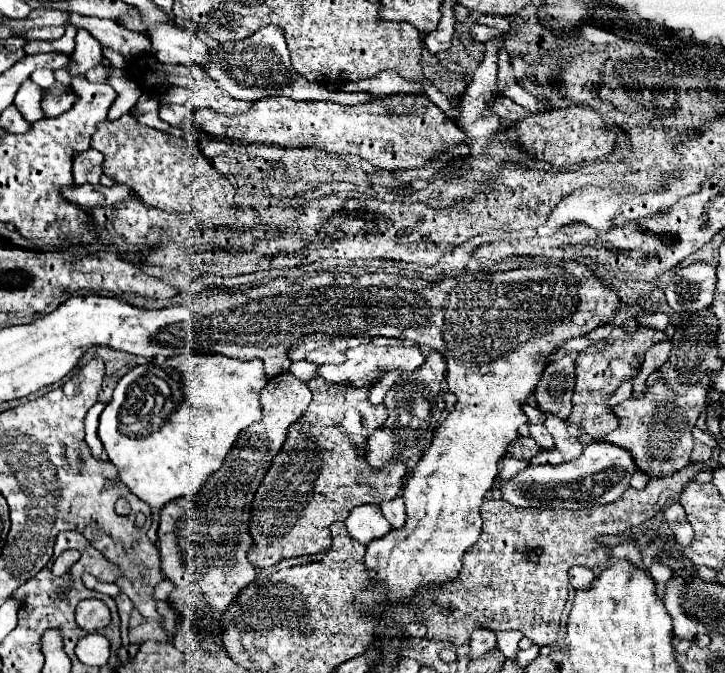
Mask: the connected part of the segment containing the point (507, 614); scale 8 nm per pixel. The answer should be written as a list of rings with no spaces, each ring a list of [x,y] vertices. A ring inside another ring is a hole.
[[[699,463],[687,465],[679,475],[651,479],[643,491],[627,487],[615,503],[597,507],[595,511],[527,511],[511,507],[503,499],[485,499],[481,505],[483,531],[479,541],[465,551],[459,577],[439,589],[429,589],[415,597],[415,611],[419,611],[419,615],[395,605],[381,617],[379,627],[419,621],[427,627],[427,639],[449,641],[453,645],[467,645],[477,625],[489,631],[517,629],[535,645],[555,643],[561,613],[569,595],[569,569],[573,565],[595,567],[605,563],[611,555],[611,547],[599,543],[597,537],[621,535],[627,529],[645,523],[659,513],[669,499],[677,499],[683,485],[701,469],[707,467]],[[529,551],[535,551],[539,559],[529,561]]]

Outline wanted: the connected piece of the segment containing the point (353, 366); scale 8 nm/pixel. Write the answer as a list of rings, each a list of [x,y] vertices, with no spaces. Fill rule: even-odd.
[[[359,345],[355,349],[351,349],[351,357],[341,363],[341,365],[321,365],[319,367],[319,375],[325,377],[331,383],[337,385],[351,385],[351,387],[369,387],[373,381],[377,381],[381,375],[387,375],[389,371],[401,371],[401,373],[409,373],[415,371],[423,365],[425,357],[421,355],[421,351],[417,347],[375,347],[375,345]]]

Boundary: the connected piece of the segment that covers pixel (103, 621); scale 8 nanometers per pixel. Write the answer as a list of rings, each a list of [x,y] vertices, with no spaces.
[[[85,599],[75,609],[75,621],[85,631],[99,631],[111,623],[111,613],[103,601]]]

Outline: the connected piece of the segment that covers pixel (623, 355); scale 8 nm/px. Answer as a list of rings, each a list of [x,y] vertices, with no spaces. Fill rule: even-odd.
[[[615,327],[611,331],[611,337],[607,339],[605,349],[599,351],[595,347],[589,347],[589,349],[581,351],[575,361],[577,383],[575,383],[575,391],[573,391],[573,409],[571,409],[567,423],[581,425],[583,431],[587,435],[591,435],[593,439],[601,439],[603,435],[609,435],[617,427],[619,419],[615,419],[613,411],[607,407],[607,399],[621,385],[621,381],[631,379],[639,371],[637,355],[645,353],[651,345],[655,345],[663,339],[665,339],[663,331],[655,331],[649,327],[637,327],[637,331],[633,335],[627,335],[625,327]]]

